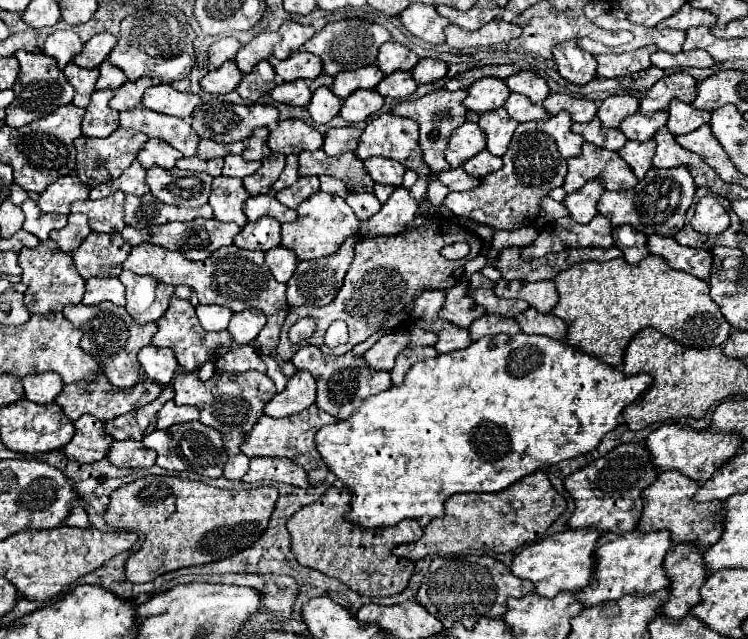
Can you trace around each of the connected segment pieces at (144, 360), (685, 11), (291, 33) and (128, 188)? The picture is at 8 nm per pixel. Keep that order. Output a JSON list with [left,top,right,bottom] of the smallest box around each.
[[138,345,178,384],[656,3,716,29],[272,21,314,61],[110,161,148,195]]

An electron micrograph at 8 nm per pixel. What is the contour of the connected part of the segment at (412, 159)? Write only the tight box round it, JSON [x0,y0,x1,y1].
[356,113,430,205]

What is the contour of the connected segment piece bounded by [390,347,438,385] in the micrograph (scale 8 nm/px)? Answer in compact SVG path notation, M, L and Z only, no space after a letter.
M408 347L408 349L404 349L404 351L396 357L396 365L394 365L394 369L390 371L392 383L394 383L394 385L400 383L400 381L404 379L404 375L406 375L408 367L412 367L414 363L424 361L426 357L436 357L436 355L438 355L438 353L436 353L434 347Z

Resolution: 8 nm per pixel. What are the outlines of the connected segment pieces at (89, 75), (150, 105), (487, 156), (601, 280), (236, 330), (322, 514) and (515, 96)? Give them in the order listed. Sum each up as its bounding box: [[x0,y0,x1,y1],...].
[[64,63,98,107],[142,83,200,119],[464,149,502,179],[552,255,732,367],[228,307,266,345],[286,487,422,597],[504,93,550,123]]

